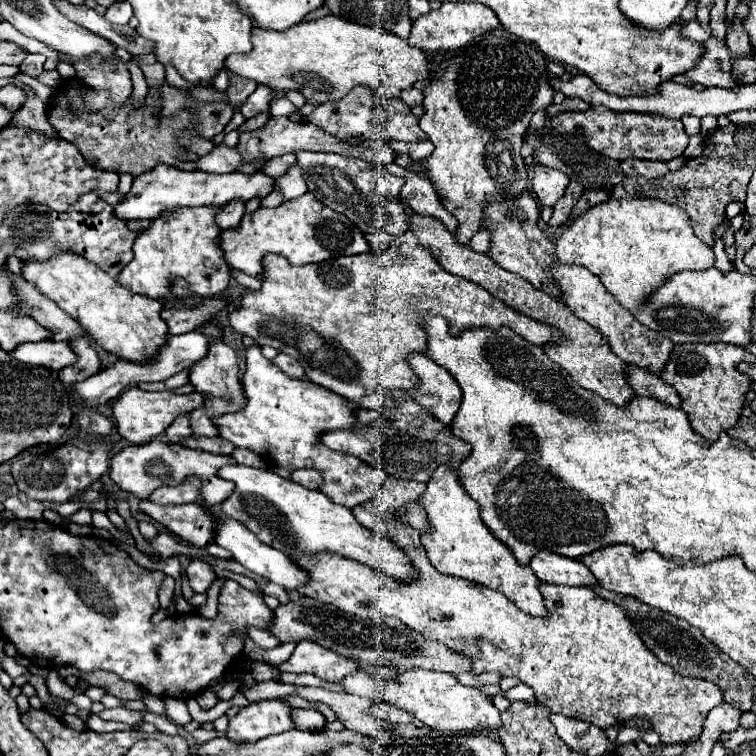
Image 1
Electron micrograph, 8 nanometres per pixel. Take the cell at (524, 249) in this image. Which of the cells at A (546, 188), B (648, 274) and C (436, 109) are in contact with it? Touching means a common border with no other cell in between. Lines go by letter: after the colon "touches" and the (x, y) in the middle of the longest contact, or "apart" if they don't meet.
A: touches (535, 198)
B: touches (555, 252)
C: touches (500, 201)

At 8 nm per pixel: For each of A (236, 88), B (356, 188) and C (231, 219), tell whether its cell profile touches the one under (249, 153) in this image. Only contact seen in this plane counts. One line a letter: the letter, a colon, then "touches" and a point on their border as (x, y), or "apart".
A: apart
B: touches (334, 153)
C: apart

